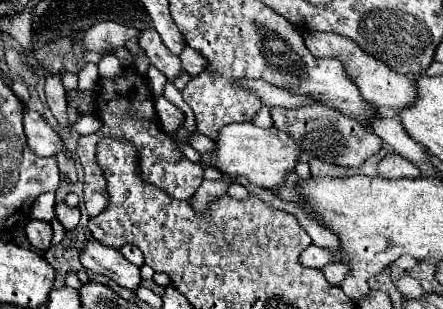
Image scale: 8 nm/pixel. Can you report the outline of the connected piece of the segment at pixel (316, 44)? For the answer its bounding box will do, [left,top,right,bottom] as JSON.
[303,32,415,112]

